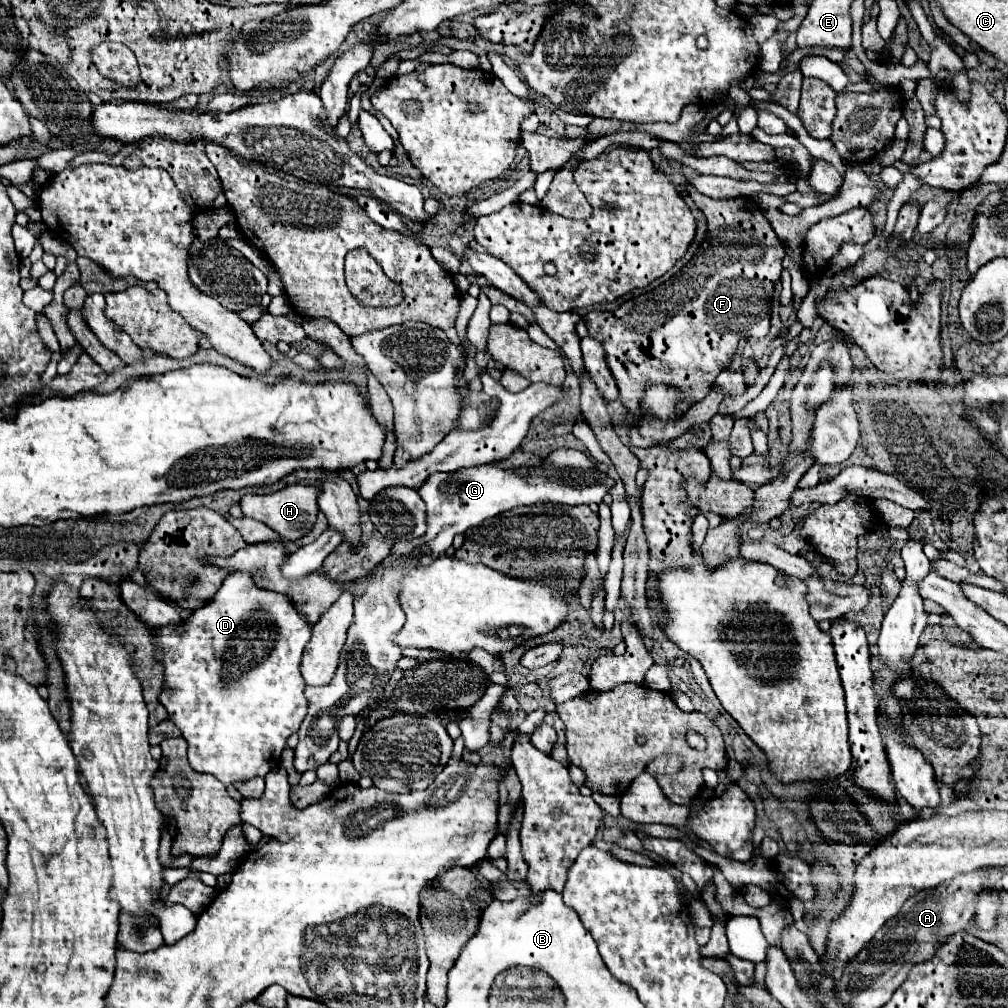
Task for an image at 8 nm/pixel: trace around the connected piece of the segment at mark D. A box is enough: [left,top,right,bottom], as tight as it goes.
[154,571,310,785]

